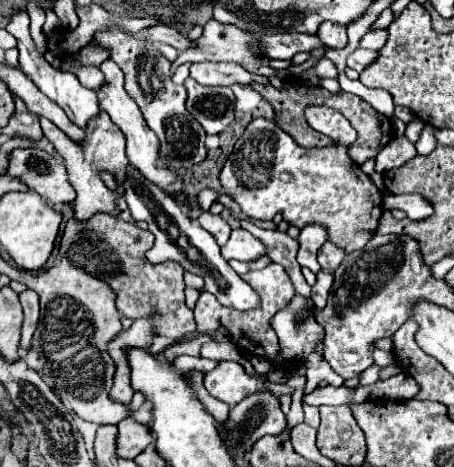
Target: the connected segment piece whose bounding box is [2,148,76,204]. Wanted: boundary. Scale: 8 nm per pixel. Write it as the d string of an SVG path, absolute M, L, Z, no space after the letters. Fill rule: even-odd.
M16 148L8 156L8 168L2 172L18 178L32 192L38 192L52 204L66 204L76 198L66 168L48 152L38 148Z

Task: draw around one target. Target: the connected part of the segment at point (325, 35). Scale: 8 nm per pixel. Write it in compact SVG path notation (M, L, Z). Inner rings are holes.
M322 24L322 28L318 28L318 36L330 48L346 48L348 44L346 28L338 28L338 24Z

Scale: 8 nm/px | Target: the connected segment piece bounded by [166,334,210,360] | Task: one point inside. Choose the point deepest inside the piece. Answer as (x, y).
(192, 346)

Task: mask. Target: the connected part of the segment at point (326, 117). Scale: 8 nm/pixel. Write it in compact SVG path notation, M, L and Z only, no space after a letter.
M308 106L304 115L314 130L332 138L336 146L300 148L276 122L258 118L246 126L244 134L234 144L234 150L220 172L220 182L224 192L242 204L242 210L248 216L272 220L280 212L290 226L302 228L320 224L326 228L328 242L350 254L364 248L376 234L382 216L382 192L374 186L370 176L350 160L348 148L356 140L356 130L338 110Z

